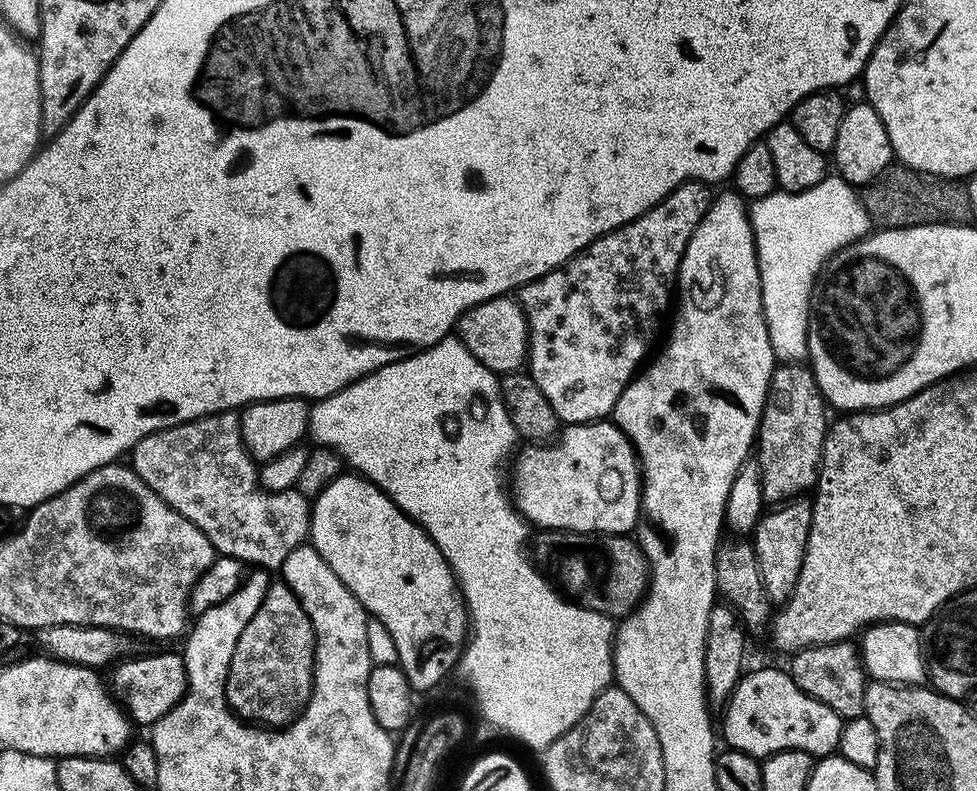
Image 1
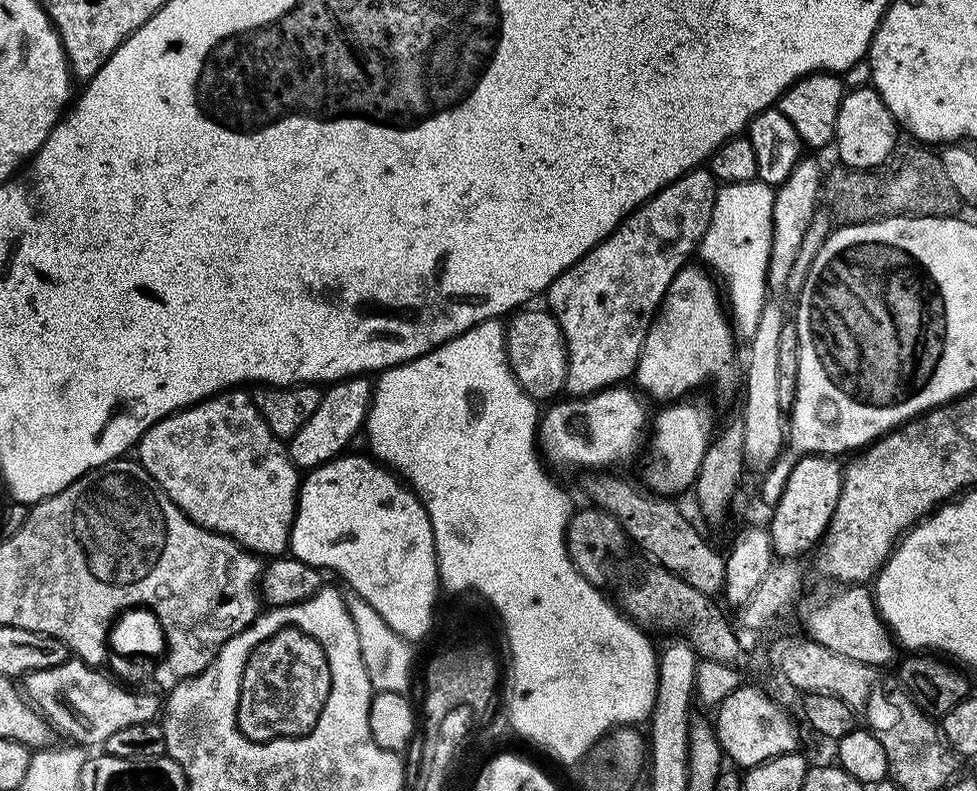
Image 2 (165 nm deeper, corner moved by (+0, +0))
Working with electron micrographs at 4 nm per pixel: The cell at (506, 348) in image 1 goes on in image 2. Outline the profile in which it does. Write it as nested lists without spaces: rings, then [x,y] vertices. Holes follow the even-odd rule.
[[[528,306],[517,311],[507,321],[504,341],[506,342],[508,365],[518,386],[522,386],[522,390],[531,400],[552,402],[565,391],[568,351],[564,345],[562,330],[551,312],[547,310],[539,312],[538,309],[532,307],[536,306]]]

